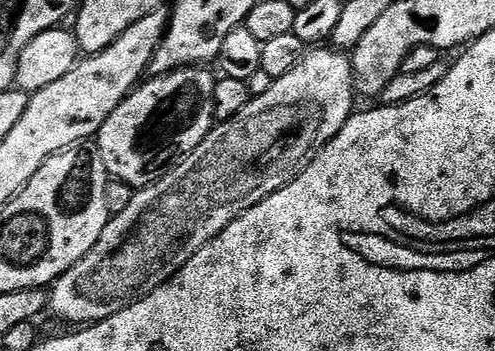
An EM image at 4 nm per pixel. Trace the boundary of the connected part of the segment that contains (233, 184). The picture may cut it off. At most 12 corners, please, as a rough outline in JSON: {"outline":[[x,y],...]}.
{"outline":[[311,48],[49,286],[71,326],[159,289],[355,112]]}

